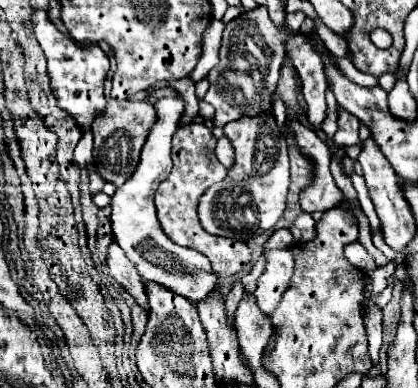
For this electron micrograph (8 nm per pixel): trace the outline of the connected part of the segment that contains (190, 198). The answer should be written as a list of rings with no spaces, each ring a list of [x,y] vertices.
[[[191,123],[187,127],[177,129],[177,133],[173,135],[173,149],[171,149],[173,171],[163,183],[159,183],[159,189],[155,193],[155,207],[157,207],[157,217],[161,221],[161,229],[165,231],[165,235],[173,243],[195,249],[205,257],[209,257],[213,273],[219,279],[227,279],[239,273],[251,261],[251,249],[247,241],[211,235],[203,231],[203,227],[199,225],[199,219],[197,219],[199,197],[205,193],[205,189],[209,189],[213,183],[219,183],[227,175],[227,169],[215,157],[215,145],[217,145],[217,137],[205,125]]]

